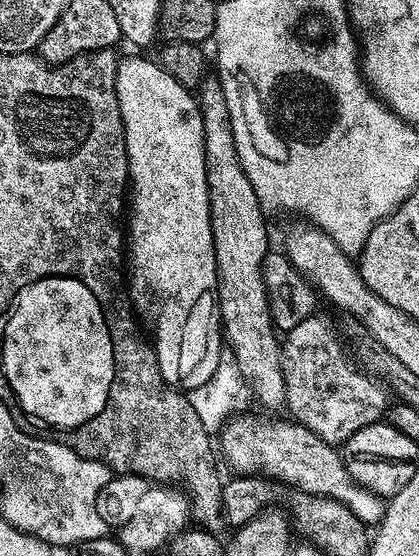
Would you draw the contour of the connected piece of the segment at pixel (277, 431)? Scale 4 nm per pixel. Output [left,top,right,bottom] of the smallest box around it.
[217,411,385,527]

